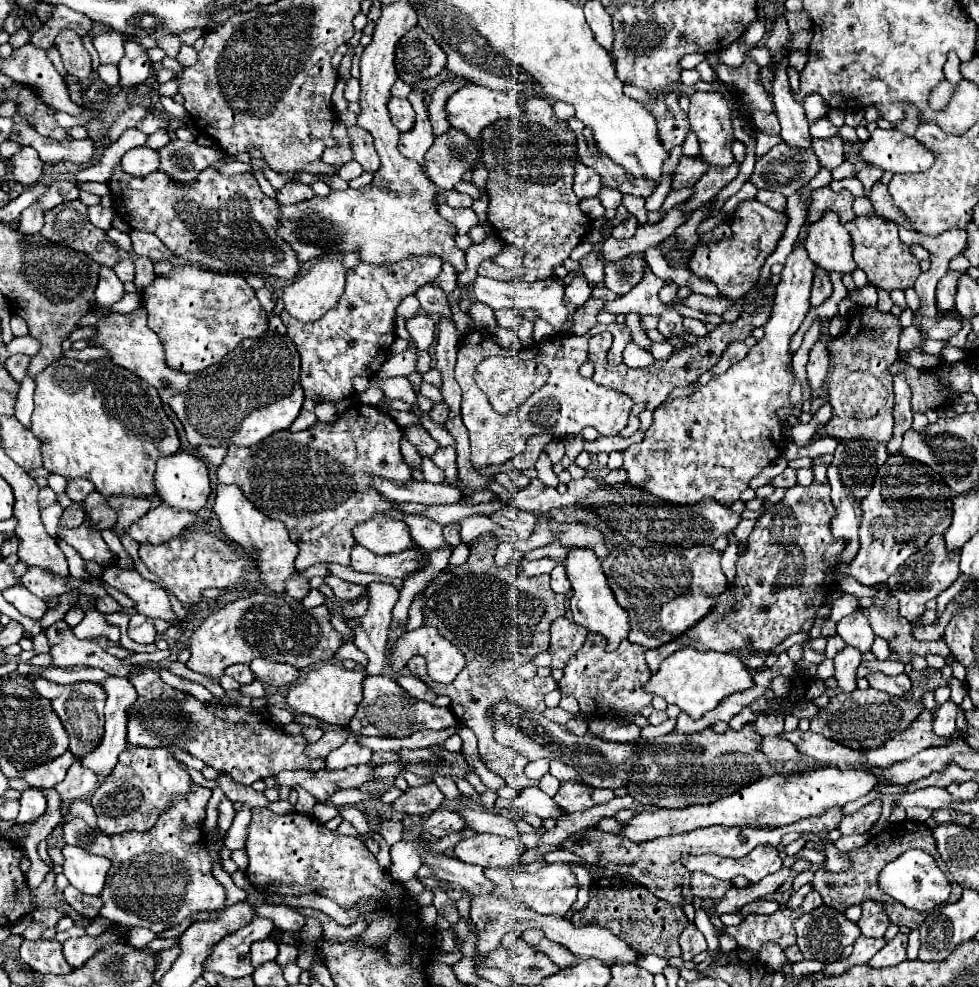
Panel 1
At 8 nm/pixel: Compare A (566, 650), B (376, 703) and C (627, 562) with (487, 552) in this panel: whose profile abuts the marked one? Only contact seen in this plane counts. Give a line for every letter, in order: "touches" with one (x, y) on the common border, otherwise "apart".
A: touches (549, 631)
B: touches (453, 713)
C: apart

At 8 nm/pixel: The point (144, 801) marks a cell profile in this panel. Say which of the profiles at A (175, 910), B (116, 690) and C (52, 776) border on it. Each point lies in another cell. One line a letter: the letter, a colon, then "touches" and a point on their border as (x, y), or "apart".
A: touches (159, 815)
B: touches (115, 764)
C: apart

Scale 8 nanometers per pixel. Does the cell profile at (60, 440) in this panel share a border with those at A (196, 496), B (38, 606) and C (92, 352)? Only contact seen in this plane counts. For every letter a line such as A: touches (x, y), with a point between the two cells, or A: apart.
A: touches (156, 466)
B: apart
C: touches (83, 360)

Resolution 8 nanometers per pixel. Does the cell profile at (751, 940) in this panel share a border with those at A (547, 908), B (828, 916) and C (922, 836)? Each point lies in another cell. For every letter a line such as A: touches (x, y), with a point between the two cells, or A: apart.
A: apart
B: touches (798, 918)
C: touches (819, 894)

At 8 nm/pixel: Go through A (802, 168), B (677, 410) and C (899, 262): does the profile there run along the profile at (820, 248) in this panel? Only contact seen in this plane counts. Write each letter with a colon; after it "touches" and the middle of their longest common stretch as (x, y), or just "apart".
A: apart
B: touches (808, 254)
C: touches (852, 244)

